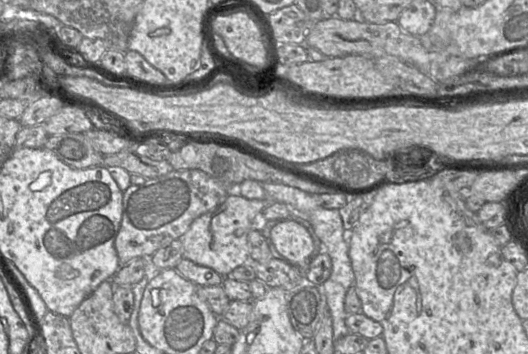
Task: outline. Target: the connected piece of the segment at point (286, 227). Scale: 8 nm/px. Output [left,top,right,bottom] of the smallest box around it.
[268,219,314,264]

